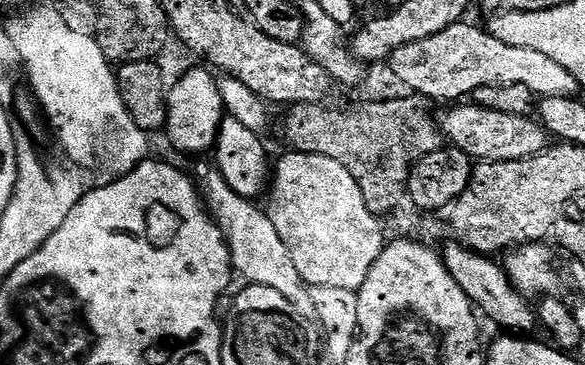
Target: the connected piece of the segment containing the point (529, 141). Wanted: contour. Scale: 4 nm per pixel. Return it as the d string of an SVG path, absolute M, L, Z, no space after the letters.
M454 105L451 111L440 115L443 136L453 146L468 153L471 160L484 163L520 161L539 155L548 146L548 132L537 118L528 115L500 113L496 109L484 109L473 105Z

